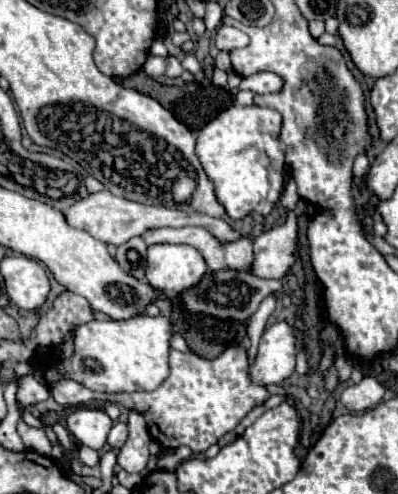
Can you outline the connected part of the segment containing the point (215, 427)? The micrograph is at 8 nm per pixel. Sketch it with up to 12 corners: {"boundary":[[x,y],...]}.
{"boundary":[[247,349],[169,351],[153,391],[95,393],[63,379],[61,405],[143,413],[165,449],[203,453],[269,399]]}

